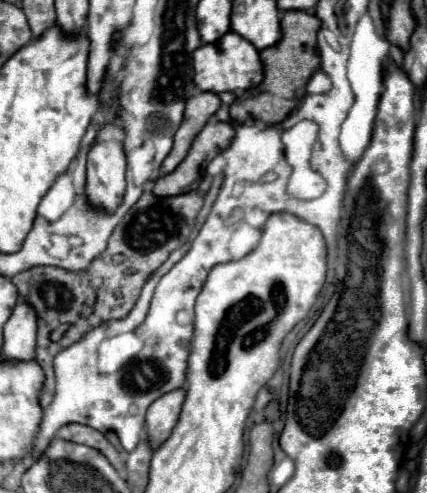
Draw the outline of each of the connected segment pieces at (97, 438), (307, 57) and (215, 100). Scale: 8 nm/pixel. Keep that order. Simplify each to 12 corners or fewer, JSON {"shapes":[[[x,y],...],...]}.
{"shapes":[[[66,424],[58,438],[100,450],[116,470],[124,464],[106,436],[84,424]],[[282,14],[264,80],[230,106],[236,124],[282,122],[320,66],[314,14]],[[202,92],[186,100],[174,146],[160,166],[170,174],[192,140],[220,108],[220,98]]]}

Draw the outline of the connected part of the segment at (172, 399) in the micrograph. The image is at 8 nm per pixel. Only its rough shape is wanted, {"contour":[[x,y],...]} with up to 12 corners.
{"contour":[[184,390],[164,394],[146,412],[146,434],[156,450],[172,434]]}

